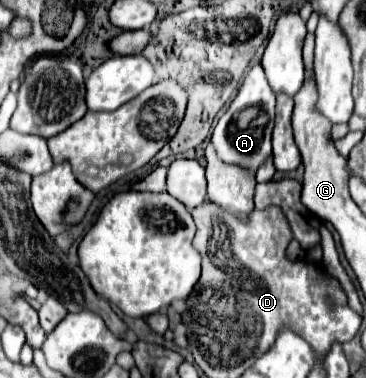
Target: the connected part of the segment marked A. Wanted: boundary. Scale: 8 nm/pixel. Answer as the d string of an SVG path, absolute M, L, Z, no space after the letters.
M258 62L246 74L244 84L240 86L236 98L232 100L230 108L222 114L222 118L218 120L218 124L214 128L212 142L214 142L218 156L224 158L224 162L240 164L254 172L258 170L258 166L272 152L270 140L272 140L272 128L274 128L274 104L276 104L274 92L266 80L262 64Z

